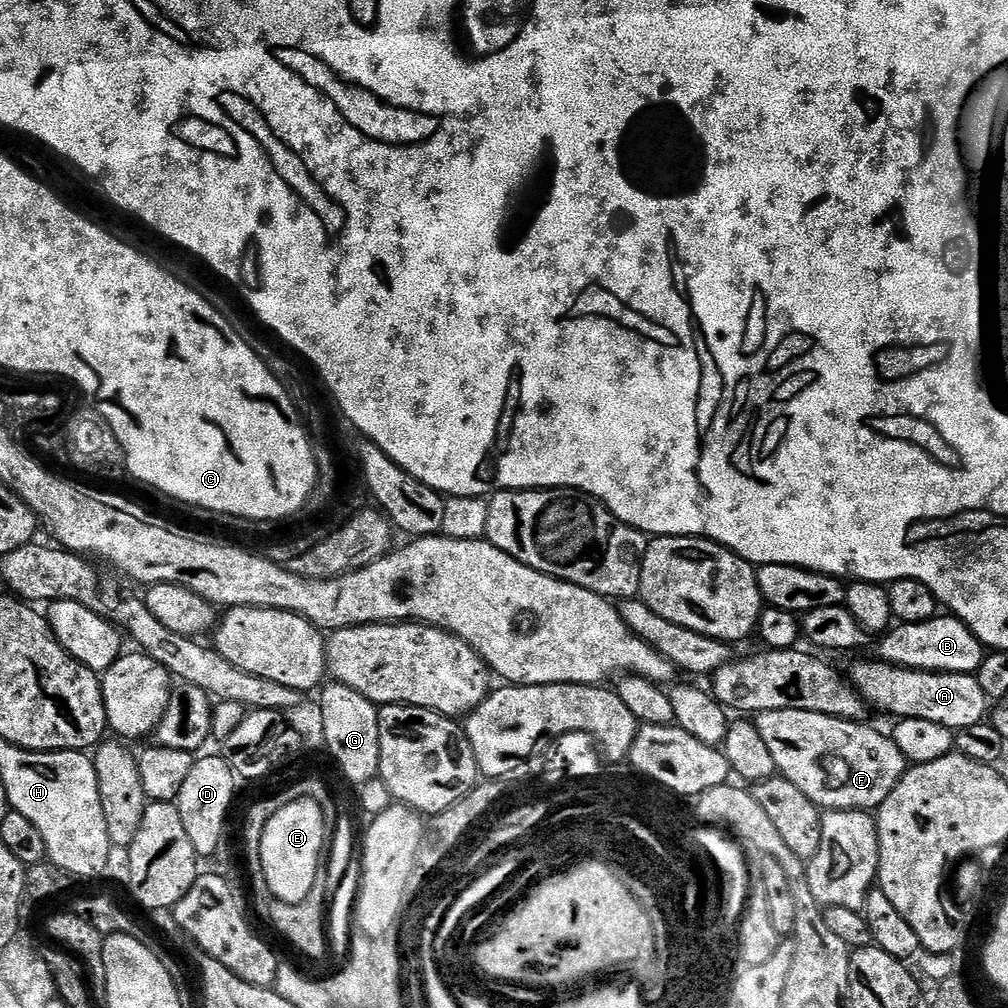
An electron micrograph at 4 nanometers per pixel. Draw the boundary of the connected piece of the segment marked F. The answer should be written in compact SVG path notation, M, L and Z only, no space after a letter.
M774 710L759 713L754 723L774 757L777 773L794 782L794 786L798 786L798 790L802 790L802 794L806 794L806 798L810 798L810 802L814 802L821 810L859 812L879 809L906 771L902 750L898 750L891 735L884 733L883 736L882 733L867 728L867 723L864 722L840 720L837 716L806 710Z

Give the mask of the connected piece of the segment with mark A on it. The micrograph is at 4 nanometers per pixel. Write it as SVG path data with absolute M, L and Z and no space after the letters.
M874 658L858 661L852 668L850 679L865 704L891 718L926 718L926 722L938 722L959 730L985 723L990 712L989 698L982 690L979 679L972 674L910 669Z

